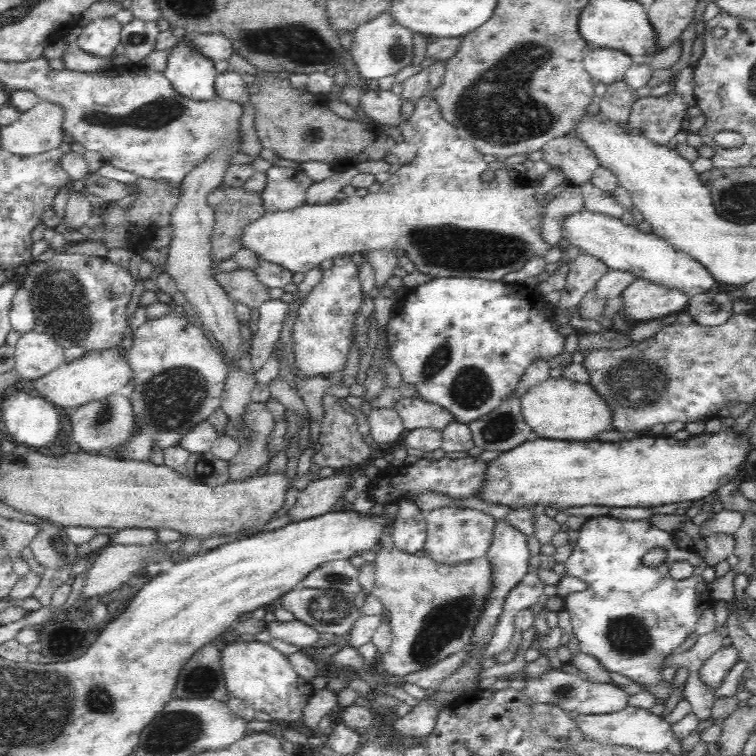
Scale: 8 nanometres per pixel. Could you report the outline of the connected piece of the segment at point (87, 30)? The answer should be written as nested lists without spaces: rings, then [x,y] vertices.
[[[114,16],[90,20],[82,26],[76,44],[96,57],[110,57],[119,43],[121,24]]]

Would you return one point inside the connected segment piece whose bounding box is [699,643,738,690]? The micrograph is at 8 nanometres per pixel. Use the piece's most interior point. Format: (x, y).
(712, 672)

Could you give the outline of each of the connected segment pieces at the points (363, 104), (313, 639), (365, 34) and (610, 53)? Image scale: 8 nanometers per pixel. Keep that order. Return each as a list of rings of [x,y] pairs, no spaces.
[[[376,88],[362,91],[359,106],[366,116],[370,116],[376,123],[392,124],[392,126],[399,127],[402,125],[400,124],[400,96],[390,90]]]
[[[294,619],[288,622],[272,621],[267,624],[270,636],[276,640],[282,640],[294,646],[315,646],[319,647],[322,641],[319,638],[318,631],[311,626]]]
[[[389,8],[376,14],[374,18],[368,18],[366,22],[362,22],[356,30],[353,30],[353,39],[349,46],[358,72],[368,80],[378,80],[385,76],[393,79],[393,75],[397,72],[412,65],[414,58],[412,35],[413,32],[410,29],[398,24]]]
[[[589,48],[583,60],[584,71],[593,82],[606,85],[622,81],[632,64],[630,55],[609,48]]]

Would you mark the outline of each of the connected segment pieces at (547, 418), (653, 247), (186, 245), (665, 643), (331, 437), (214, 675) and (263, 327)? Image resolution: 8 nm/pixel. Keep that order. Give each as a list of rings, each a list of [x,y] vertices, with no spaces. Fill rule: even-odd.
[[[548,377],[531,388],[521,400],[522,415],[531,429],[540,437],[559,441],[596,441],[600,434],[614,430],[614,413],[610,403],[592,388],[590,383],[574,382],[567,378]]]
[[[582,209],[563,222],[562,236],[606,264],[609,270],[632,274],[635,279],[648,280],[667,290],[678,290],[688,299],[716,288],[716,282],[702,263],[652,233],[642,233],[636,225],[626,225],[621,219],[610,218]]]
[[[214,151],[203,163],[200,163],[179,186],[180,196],[176,208],[170,212],[170,228],[172,232],[170,235],[170,243],[168,245],[168,252],[166,254],[167,260],[165,264],[165,273],[170,275],[172,280],[176,283],[176,289],[183,294],[184,299],[188,301],[188,305],[195,311],[194,315],[202,322],[204,329],[209,330],[214,335],[214,338],[220,342],[226,356],[228,358],[238,358],[238,348],[242,341],[240,336],[239,318],[235,314],[235,303],[230,299],[230,296],[217,280],[217,271],[215,271],[214,256],[212,250],[212,231],[215,225],[215,210],[210,208],[206,196],[213,190],[221,187],[222,176],[226,172],[226,168],[230,166],[230,155],[222,153],[222,151]]]
[[[609,515],[588,518],[579,528],[579,536],[574,551],[565,561],[565,569],[570,576],[584,580],[586,589],[570,593],[562,600],[569,612],[579,649],[584,654],[597,658],[605,670],[627,676],[630,680],[647,686],[647,690],[654,696],[667,699],[672,683],[660,679],[662,660],[677,651],[677,647],[694,632],[694,626],[702,612],[715,604],[710,597],[708,583],[702,577],[702,572],[708,566],[702,550],[674,546],[672,532],[652,527],[646,519],[619,520]],[[654,548],[664,548],[668,556],[656,567],[644,565],[644,554]],[[676,562],[689,562],[693,568],[692,576],[680,580],[671,577],[670,566]]]
[[[325,396],[322,398],[324,416],[321,422],[320,442],[322,449],[313,454],[313,461],[318,466],[332,466],[335,470],[339,468],[350,469],[351,466],[359,466],[364,460],[368,460],[372,448],[364,442],[364,437],[358,431],[356,420],[352,414],[344,412],[338,398]]]
[[[212,643],[196,650],[181,670],[173,698],[212,697],[228,699],[228,691],[221,669],[221,651]]]
[[[266,300],[259,308],[258,331],[253,334],[253,343],[250,362],[254,373],[266,364],[266,360],[272,352],[272,347],[279,340],[284,316],[286,316],[287,304],[280,300]]]

